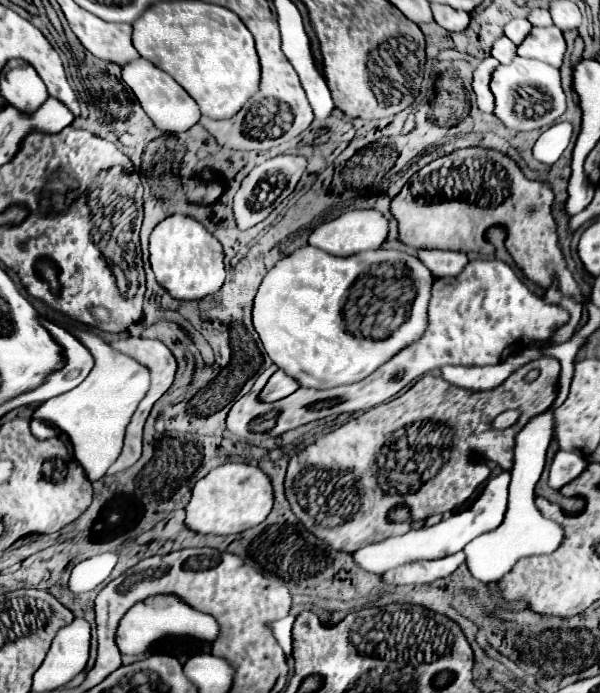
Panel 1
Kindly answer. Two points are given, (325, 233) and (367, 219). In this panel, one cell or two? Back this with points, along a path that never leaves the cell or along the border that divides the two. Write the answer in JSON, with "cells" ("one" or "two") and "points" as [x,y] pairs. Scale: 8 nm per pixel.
{"cells":"one","points":[[346,224]]}

